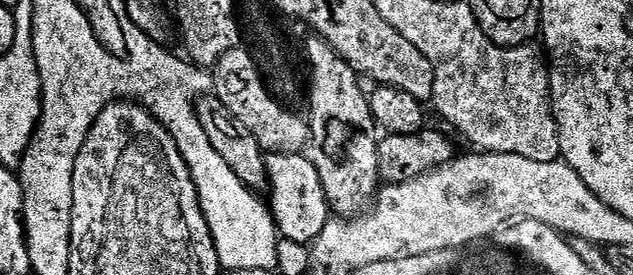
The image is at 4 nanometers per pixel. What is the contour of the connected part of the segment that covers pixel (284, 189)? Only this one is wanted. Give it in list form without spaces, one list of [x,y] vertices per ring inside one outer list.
[[[274,153],[267,158],[267,163],[272,193],[270,208],[279,236],[311,246],[322,235],[323,228],[330,220],[326,191],[323,190],[314,161],[298,153]]]

